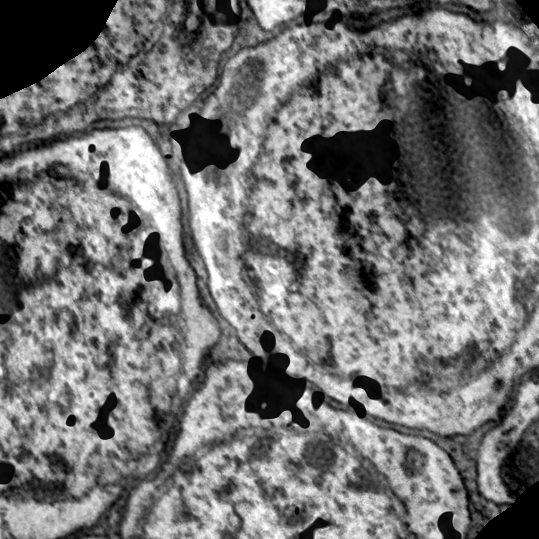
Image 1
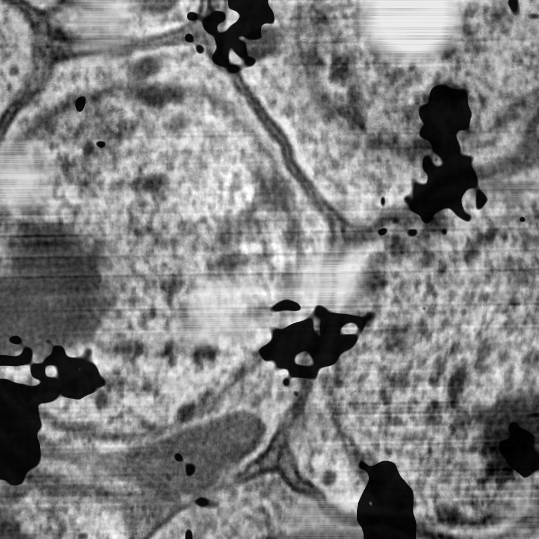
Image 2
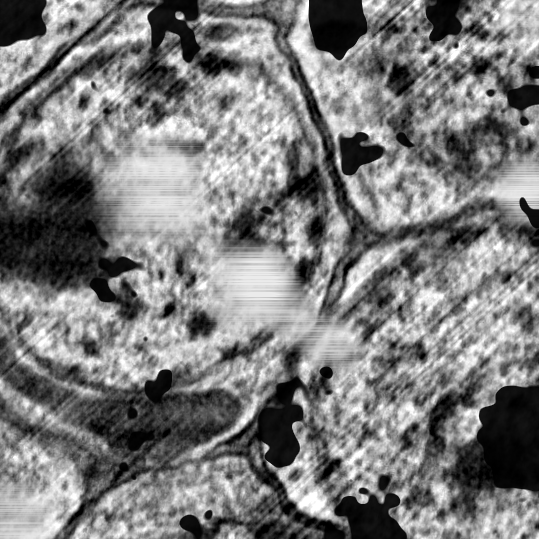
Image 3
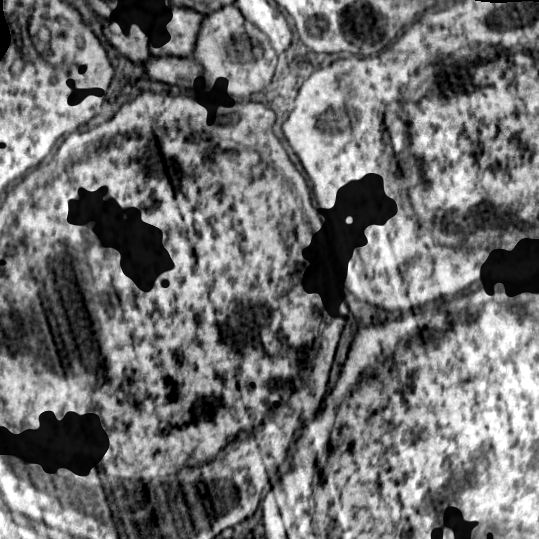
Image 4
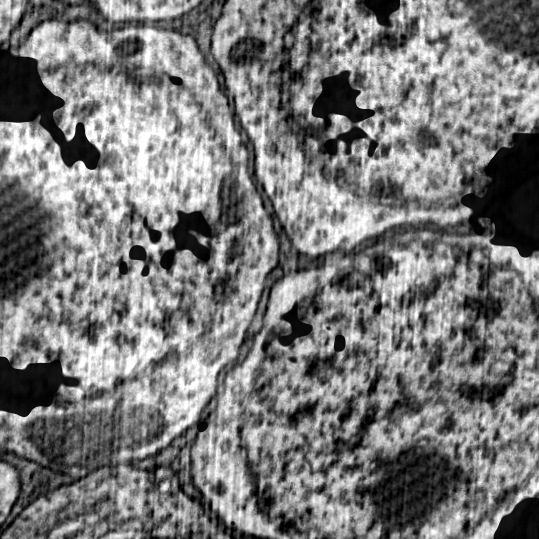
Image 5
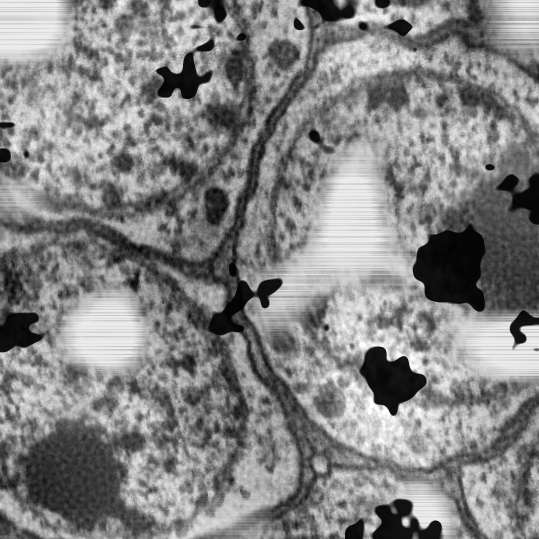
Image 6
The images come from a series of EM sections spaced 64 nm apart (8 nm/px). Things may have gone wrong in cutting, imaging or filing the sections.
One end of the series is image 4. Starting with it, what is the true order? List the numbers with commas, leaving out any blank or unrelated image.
4, 3, 2, 5, 1, 6

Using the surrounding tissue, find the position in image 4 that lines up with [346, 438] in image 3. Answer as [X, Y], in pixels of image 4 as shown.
[350, 523]

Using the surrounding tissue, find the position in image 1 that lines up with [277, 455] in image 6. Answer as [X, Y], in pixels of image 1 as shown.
[139, 167]

